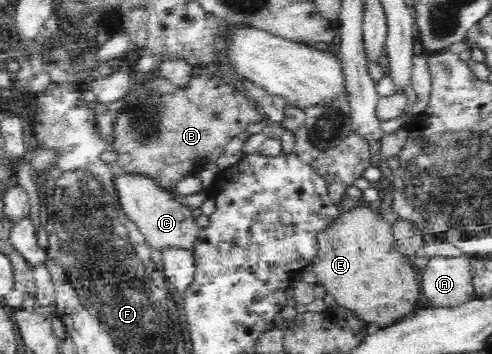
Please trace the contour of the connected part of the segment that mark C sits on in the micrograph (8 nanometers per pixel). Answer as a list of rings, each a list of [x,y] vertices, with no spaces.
[[[118,175],[115,181],[126,216],[138,226],[152,250],[184,249],[196,254],[201,227],[196,225],[192,206],[176,201],[173,192],[162,190],[156,182],[144,176]]]

